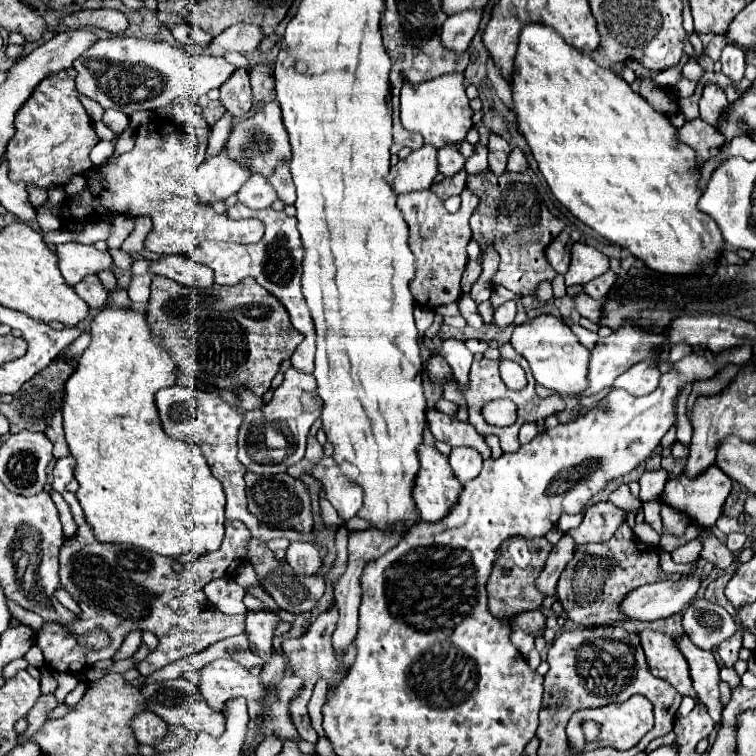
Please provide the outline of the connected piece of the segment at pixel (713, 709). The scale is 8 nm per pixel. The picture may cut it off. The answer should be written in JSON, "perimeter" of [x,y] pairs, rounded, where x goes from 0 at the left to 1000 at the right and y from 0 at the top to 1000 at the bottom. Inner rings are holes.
{"perimeter":[[[905,839],[894,844],[894,854],[905,865],[910,881],[913,881],[913,897],[921,910],[923,926],[934,931],[937,944],[942,947],[944,955],[952,955],[958,931],[952,929],[952,915],[950,915],[950,902],[952,902],[952,884],[942,862],[931,862],[921,857]]]}

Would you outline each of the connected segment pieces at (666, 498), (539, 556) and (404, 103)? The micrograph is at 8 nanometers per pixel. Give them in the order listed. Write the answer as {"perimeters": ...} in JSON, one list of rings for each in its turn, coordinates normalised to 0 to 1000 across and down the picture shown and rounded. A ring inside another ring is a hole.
{"perimeters":[[[[942,614],[929,627],[923,627],[923,632],[913,632],[905,624],[886,632],[876,651],[876,664],[894,675],[905,675],[921,693],[926,693],[931,698],[942,698],[944,690],[955,680],[955,669],[958,669],[966,648],[968,648],[968,635],[947,614]]],[[[675,712],[667,714],[661,730],[656,730],[656,746],[651,746],[651,759],[646,765],[646,807],[667,823],[677,823],[680,815],[709,807],[717,799],[717,786],[709,780],[706,767],[720,751],[720,743],[730,728],[730,720],[717,712]]],[[[590,98],[566,108],[542,111],[534,108],[532,124],[529,124],[529,156],[532,167],[542,175],[558,177],[563,190],[571,190],[577,196],[585,196],[598,188],[611,188],[619,177],[619,138],[622,132],[614,124],[614,101],[611,98]]]]}

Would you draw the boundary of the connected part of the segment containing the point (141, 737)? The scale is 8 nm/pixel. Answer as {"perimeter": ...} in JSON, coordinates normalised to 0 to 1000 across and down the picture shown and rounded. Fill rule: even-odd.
{"perimeter":[[[188,939],[177,947],[177,952],[172,955],[172,963],[177,966],[177,974],[185,984],[201,987],[217,976],[222,958],[212,947],[201,944],[198,939]]]}

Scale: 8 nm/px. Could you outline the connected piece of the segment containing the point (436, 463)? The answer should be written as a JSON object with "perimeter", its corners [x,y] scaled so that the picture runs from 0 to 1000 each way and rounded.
{"perimeter":[[[556,587],[553,608],[556,622],[548,635],[545,659],[558,688],[579,690],[603,664],[611,640],[601,632],[593,603],[579,598],[574,590]]]}

